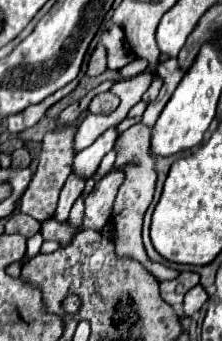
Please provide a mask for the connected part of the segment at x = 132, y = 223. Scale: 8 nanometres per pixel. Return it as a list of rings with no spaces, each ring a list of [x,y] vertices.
[[[135,124],[129,130],[125,130],[115,148],[117,148],[117,162],[115,166],[123,168],[125,172],[125,180],[119,188],[119,194],[115,198],[115,206],[113,206],[113,218],[111,222],[115,224],[115,232],[113,232],[113,242],[115,242],[115,250],[119,256],[129,256],[133,260],[139,260],[159,282],[163,280],[173,280],[179,272],[171,270],[163,264],[155,264],[147,258],[143,242],[141,242],[141,226],[143,226],[143,216],[145,210],[149,208],[151,200],[153,200],[153,192],[155,192],[155,180],[157,180],[157,172],[155,172],[155,160],[151,160],[151,152],[149,152],[149,142],[151,140],[151,130],[145,124]]]

